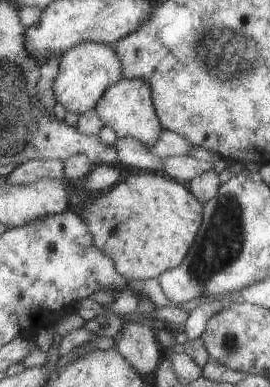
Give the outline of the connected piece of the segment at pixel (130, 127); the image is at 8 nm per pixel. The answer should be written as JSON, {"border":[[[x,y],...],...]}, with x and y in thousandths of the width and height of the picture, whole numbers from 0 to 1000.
{"border":[[[448,202],[426,220],[396,227],[348,284],[385,328],[411,331],[441,359],[485,354],[559,385],[596,354],[604,331],[563,269],[552,217],[537,207]]]}

